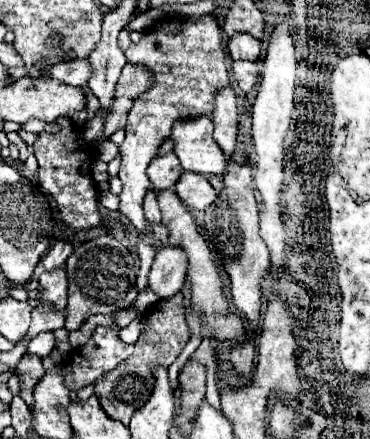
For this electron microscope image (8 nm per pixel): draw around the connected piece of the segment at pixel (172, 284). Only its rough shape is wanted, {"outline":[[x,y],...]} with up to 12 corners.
{"outline":[[182,248],[156,252],[148,286],[170,298],[188,270]]}

